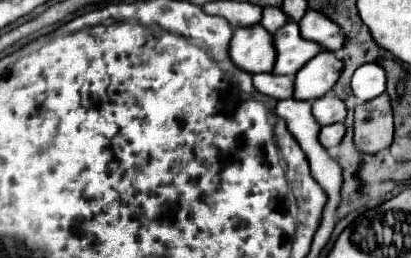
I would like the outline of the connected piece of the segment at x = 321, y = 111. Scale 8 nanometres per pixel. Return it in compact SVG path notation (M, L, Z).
M326 93L324 97L312 101L312 115L320 125L332 125L344 121L346 107L342 99L338 99L334 93Z

